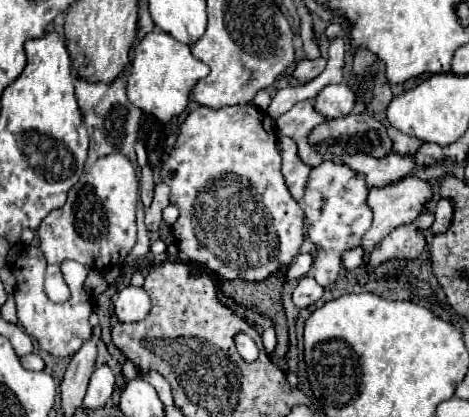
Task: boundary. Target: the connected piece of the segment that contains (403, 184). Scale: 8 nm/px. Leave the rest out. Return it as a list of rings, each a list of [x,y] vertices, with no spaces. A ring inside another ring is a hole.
[[[407,176],[401,182],[385,186],[385,188],[371,188],[367,202],[373,210],[373,224],[361,240],[361,246],[365,248],[365,262],[367,262],[367,256],[371,254],[371,250],[377,246],[377,242],[381,242],[397,226],[411,224],[423,212],[423,208],[427,206],[427,202],[431,198],[433,198],[433,186],[427,180],[421,180],[417,176]]]

